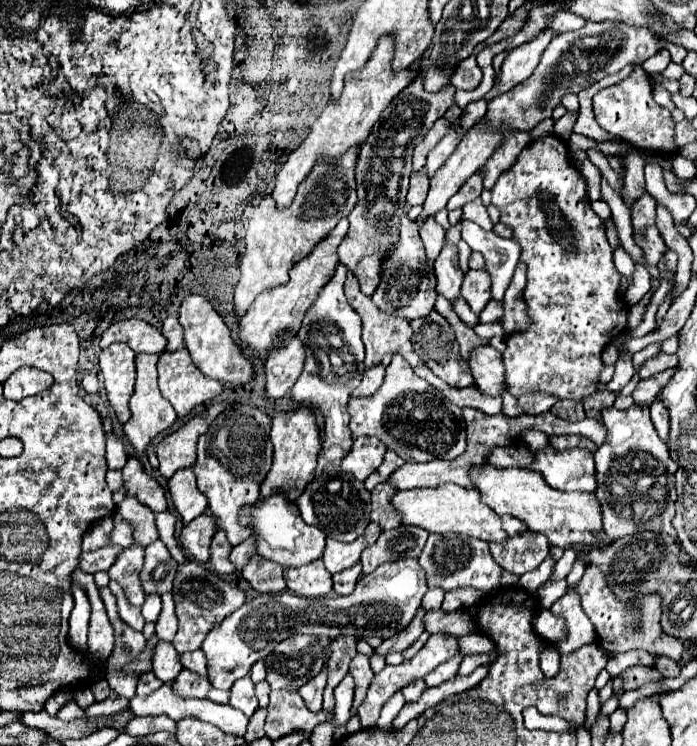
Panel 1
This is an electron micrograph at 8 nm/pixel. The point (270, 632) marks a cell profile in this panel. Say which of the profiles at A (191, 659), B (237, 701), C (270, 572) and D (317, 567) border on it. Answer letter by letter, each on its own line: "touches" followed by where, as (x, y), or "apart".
A: touches (205, 660)
B: touches (237, 680)
C: touches (273, 594)
D: touches (308, 597)

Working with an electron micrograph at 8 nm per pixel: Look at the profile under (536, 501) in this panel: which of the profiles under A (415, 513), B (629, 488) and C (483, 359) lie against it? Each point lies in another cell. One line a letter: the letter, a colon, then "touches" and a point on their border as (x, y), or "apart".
A: touches (497, 512)
B: touches (602, 516)
C: apart

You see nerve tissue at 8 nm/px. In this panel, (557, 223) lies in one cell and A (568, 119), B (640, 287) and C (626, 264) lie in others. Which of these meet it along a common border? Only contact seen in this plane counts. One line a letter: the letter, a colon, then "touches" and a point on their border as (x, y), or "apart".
A: touches (558, 136)
B: touches (625, 301)
C: touches (614, 264)

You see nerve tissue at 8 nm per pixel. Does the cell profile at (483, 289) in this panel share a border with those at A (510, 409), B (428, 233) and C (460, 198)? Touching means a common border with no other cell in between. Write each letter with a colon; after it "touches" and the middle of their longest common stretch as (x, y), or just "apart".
A: apart
B: apart
C: apart

